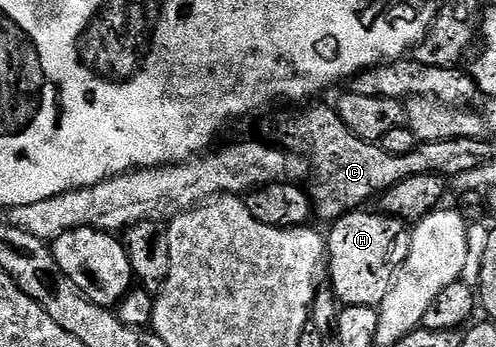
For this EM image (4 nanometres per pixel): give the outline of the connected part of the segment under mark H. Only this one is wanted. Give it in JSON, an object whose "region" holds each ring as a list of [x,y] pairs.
{"region":[[[360,209],[350,211],[330,224],[331,232],[326,232],[327,258],[325,260],[325,275],[331,278],[329,290],[343,307],[353,305],[365,305],[366,307],[378,308],[385,295],[393,285],[397,271],[409,256],[412,228],[402,219],[396,219],[393,215],[380,213],[378,210]]]}

